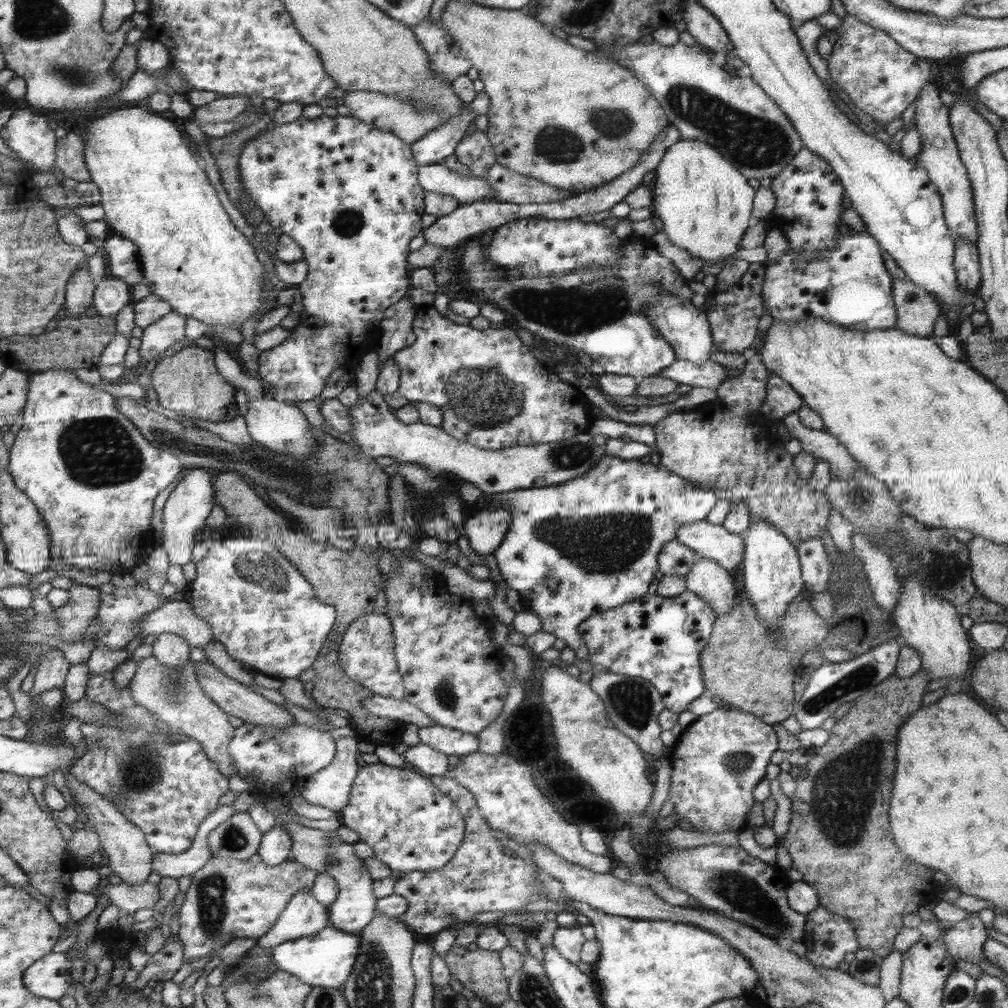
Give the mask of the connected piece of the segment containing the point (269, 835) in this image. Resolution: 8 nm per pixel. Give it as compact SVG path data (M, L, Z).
M278 823L272 830L268 830L268 832L262 834L257 853L268 866L278 866L292 859L291 846L292 839L290 838L288 830L284 829Z

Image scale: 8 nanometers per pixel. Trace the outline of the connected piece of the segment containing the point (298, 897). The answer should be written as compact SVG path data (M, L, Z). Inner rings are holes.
M311 890L297 892L282 916L256 945L262 947L278 946L288 940L318 934L329 926L329 907L320 904Z

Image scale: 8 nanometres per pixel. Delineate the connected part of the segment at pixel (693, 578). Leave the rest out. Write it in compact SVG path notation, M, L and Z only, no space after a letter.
M698 556L695 566L685 577L687 590L703 598L716 611L717 617L737 606L733 575L715 560Z

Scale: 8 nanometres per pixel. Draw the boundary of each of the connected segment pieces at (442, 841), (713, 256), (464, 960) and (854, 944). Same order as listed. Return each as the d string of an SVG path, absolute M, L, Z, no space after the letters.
M381 762L368 763L358 771L351 801L339 821L360 834L360 841L373 848L376 858L401 873L442 869L466 837L466 820L458 805L428 776Z
M682 138L666 149L654 171L652 212L655 220L664 226L662 234L666 234L674 246L684 248L690 256L698 258L707 265L716 264L724 268L728 262L733 262L735 260L733 254L738 251L740 241L743 241L744 234L750 227L748 222L754 200L754 188L748 184L744 174L736 170L736 166L724 158L724 154L710 143Z
M454 943L444 960L453 978L485 1004L501 1006L509 1000L508 974L498 951L468 950Z
M818 905L811 910L806 917L806 926L803 928L802 944L806 946L806 959L816 968L827 968L828 970L839 970L840 962L849 952L857 953L859 942L857 934L850 919L829 911L827 908Z

